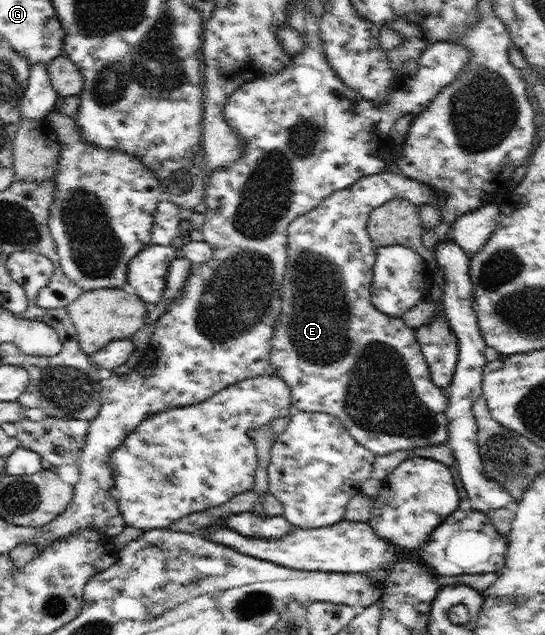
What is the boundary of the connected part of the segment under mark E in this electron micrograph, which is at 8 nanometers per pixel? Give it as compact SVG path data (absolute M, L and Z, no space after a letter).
M383 171L361 177L347 188L336 190L311 212L291 221L287 229L288 261L281 285L283 312L275 324L270 350L274 373L290 388L296 411L332 414L353 440L375 456L439 446L449 438L448 393L433 384L416 329L400 318L377 310L371 302L370 286L377 246L366 229L372 211L392 198L406 198L419 208L424 204L438 208L444 201L442 196L419 181L407 178L401 171Z

